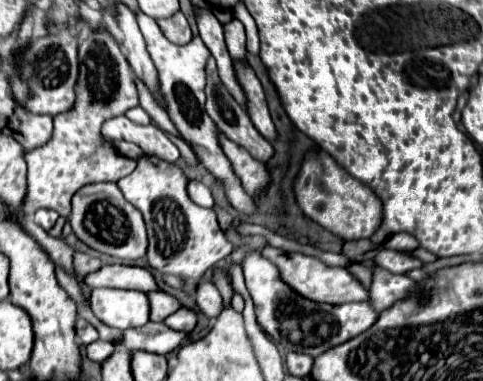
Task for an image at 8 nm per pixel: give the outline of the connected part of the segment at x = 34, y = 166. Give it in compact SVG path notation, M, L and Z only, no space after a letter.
M107 30L93 32L79 46L79 60L81 68L75 108L55 116L55 130L49 142L37 150L25 152L29 166L29 188L23 210L27 216L33 216L39 208L51 208L61 216L69 216L71 196L79 188L97 182L117 182L137 166L135 160L123 158L113 148L101 144L103 122L113 116L121 116L125 110L139 104L133 72L119 50L119 44Z

